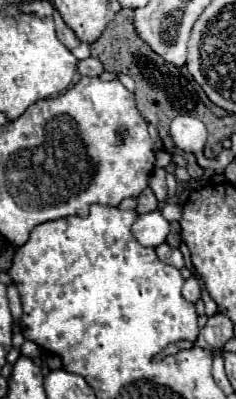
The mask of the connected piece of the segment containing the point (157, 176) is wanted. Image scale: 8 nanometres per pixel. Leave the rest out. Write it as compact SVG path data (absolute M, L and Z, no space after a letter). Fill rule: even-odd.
M153 169L151 179L149 179L149 187L153 189L155 197L159 201L167 199L167 187L165 187L165 169Z

